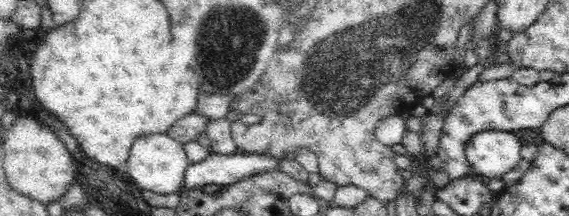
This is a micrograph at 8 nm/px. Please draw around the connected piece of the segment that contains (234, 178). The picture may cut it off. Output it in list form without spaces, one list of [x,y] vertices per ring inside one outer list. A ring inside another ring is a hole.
[[[210,154],[204,160],[191,163],[183,188],[196,190],[208,184],[234,184],[244,178],[281,171],[280,159],[266,154]]]

